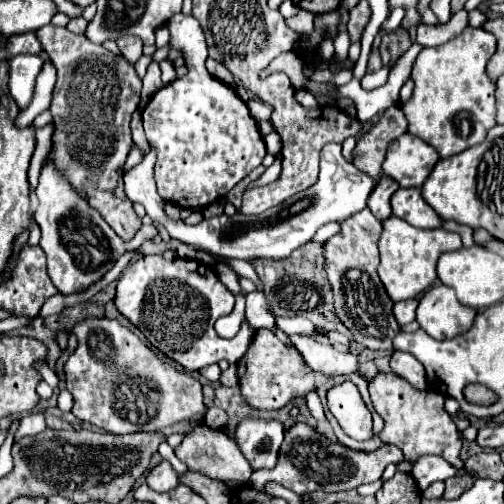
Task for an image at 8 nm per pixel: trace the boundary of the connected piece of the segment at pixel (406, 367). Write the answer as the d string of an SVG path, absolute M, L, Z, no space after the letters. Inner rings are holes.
M394 352L390 360L390 368L396 376L404 378L416 390L426 390L426 370L424 366L408 352Z

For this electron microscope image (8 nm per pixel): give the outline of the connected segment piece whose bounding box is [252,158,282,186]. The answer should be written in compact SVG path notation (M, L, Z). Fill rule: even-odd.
M278 158L278 160L274 160L274 164L272 164L270 168L266 168L266 172L264 172L258 180L254 180L254 182L252 182L252 186L264 186L264 184L274 182L274 180L278 178L280 170L282 170L282 166L280 166L280 158Z

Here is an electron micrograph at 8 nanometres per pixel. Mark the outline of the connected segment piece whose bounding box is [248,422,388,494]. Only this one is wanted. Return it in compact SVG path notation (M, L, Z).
M294 422L284 434L284 442L278 452L278 464L270 470L256 470L250 476L248 484L260 490L264 482L274 480L296 494L312 494L322 486L336 486L336 490L342 490L340 476L344 476L344 490L350 490L358 488L360 484L380 480L386 466L388 464L368 464L368 452L352 450L340 442L332 442L330 438L324 438L324 434L320 434L308 422Z

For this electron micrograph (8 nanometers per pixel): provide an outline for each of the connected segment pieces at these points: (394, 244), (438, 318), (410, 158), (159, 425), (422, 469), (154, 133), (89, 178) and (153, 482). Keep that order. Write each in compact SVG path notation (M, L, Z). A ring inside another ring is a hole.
M390 216L382 222L384 232L380 236L380 266L378 274L380 280L392 298L392 302L416 298L428 286L434 284L436 276L436 262L442 252L452 252L462 248L462 240L458 234L436 228L436 230L420 230L410 226L408 222L400 220L398 216Z
M440 284L422 296L416 320L432 338L446 340L468 332L474 326L476 310L460 304L454 290Z
M406 132L388 148L382 170L404 188L420 188L438 160L440 156L432 146Z
M84 318L80 320L72 332L78 338L78 348L74 354L70 354L68 362L64 364L64 376L66 376L66 388L74 396L72 414L88 422L96 428L102 428L110 434L128 434L128 432L158 432L166 426L172 426L182 420L190 420L192 416L204 416L206 406L202 402L202 384L188 376L186 372L176 370L172 364L156 356L134 332L124 328L118 320L110 318ZM144 382L152 382L152 396L146 396L150 400L150 408L144 406Z
M422 456L416 460L416 464L412 468L412 476L418 482L420 490L426 490L436 480L448 480L448 478L456 478L462 474L464 476L468 474L468 470L464 466L456 468L440 456Z
M174 14L168 20L170 48L180 50L188 74L160 88L142 112L148 142L158 150L154 168L158 194L180 208L204 208L224 198L266 156L256 120L238 94L206 70L206 39L192 14Z
M48 24L36 30L36 36L58 70L50 106L54 118L56 164L66 164L66 176L76 190L100 210L104 220L124 242L130 242L140 230L142 220L124 194L122 168L132 148L130 116L140 102L142 80L136 76L134 66L124 58L114 56L104 46L88 42L84 36L72 34L68 28Z
M162 460L150 472L146 472L144 480L146 480L148 488L154 490L154 492L168 492L168 490L172 490L172 488L176 488L180 484L178 482L178 472L166 460Z

